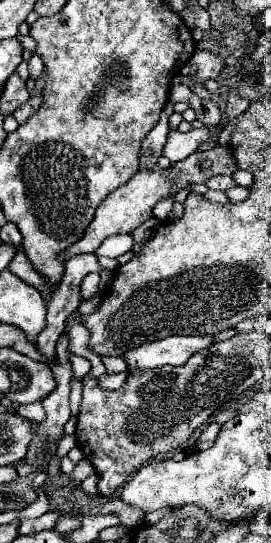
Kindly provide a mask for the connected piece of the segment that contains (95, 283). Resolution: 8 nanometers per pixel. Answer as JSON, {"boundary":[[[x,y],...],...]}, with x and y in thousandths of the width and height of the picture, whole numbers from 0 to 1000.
{"boundary":[[[325,505],[299,521],[299,541],[306,551],[332,551],[354,540],[365,538],[365,519],[369,506],[365,505]]]}

